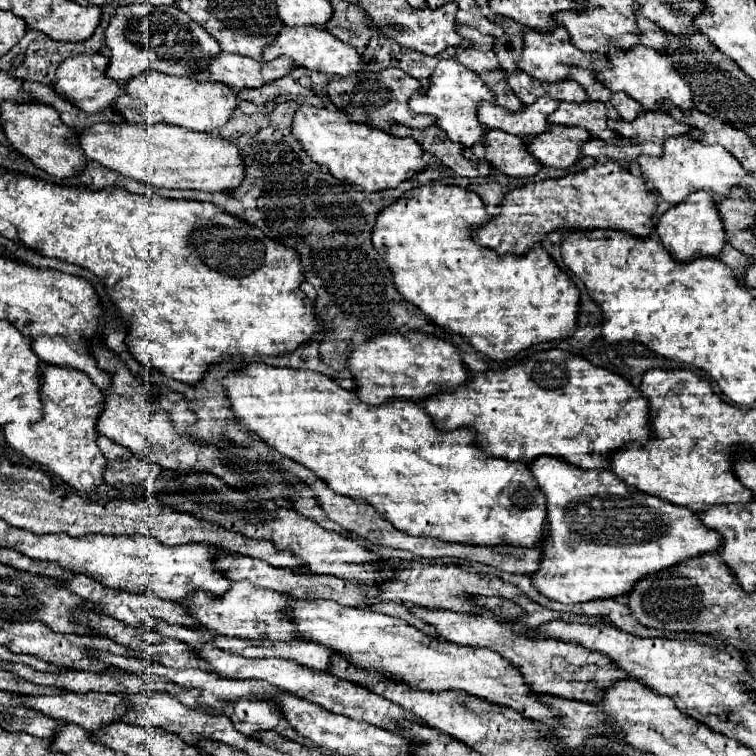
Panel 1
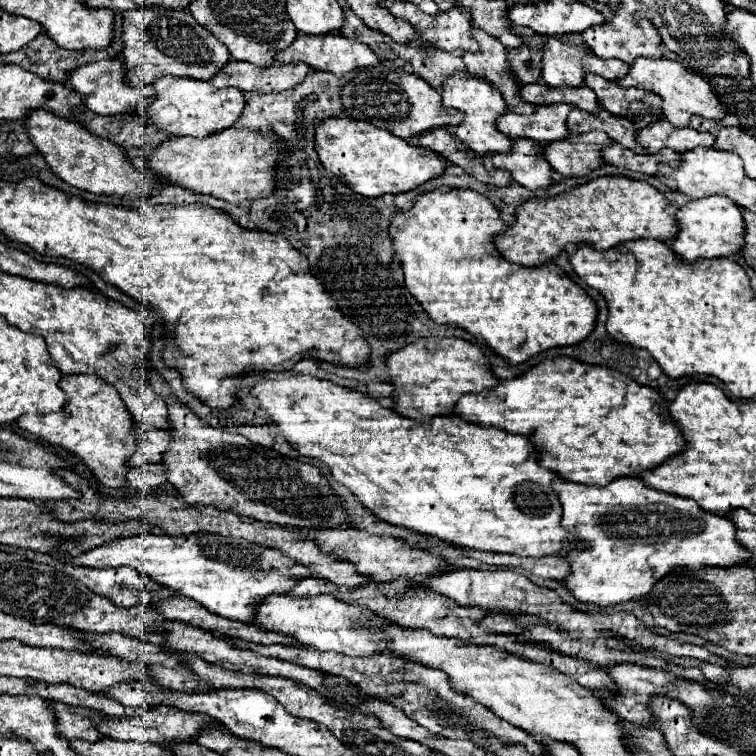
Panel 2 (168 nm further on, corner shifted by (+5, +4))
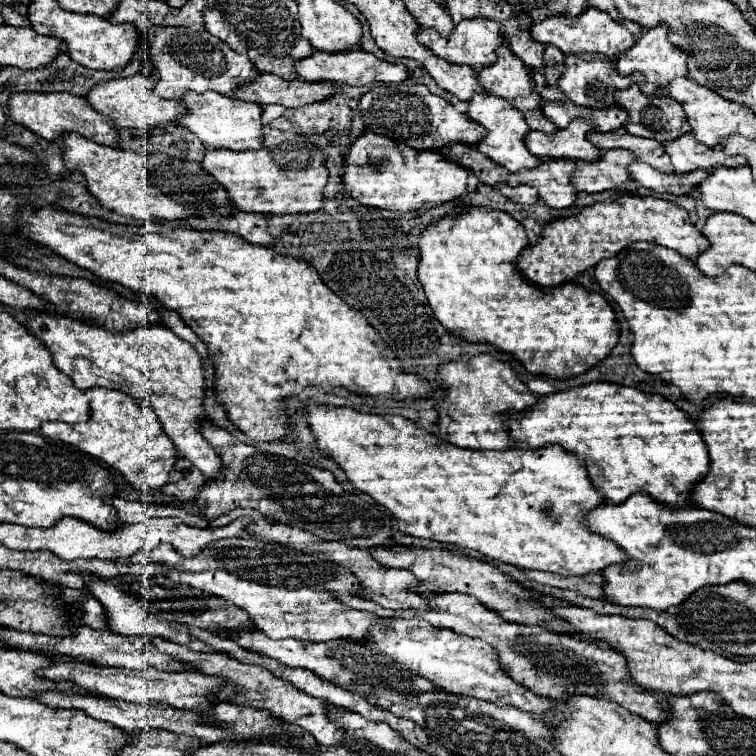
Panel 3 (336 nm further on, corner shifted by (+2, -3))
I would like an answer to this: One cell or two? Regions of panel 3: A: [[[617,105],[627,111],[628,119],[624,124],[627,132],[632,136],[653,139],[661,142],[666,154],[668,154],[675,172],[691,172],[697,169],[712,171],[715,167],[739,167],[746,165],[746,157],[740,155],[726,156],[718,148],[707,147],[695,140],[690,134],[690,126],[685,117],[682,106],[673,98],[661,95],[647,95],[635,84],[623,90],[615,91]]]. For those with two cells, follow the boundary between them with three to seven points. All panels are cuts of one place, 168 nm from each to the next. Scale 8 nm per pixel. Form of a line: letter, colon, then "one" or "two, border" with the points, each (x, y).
A: two, border (689, 133), (683, 133), (675, 139), (665, 140), (662, 143)

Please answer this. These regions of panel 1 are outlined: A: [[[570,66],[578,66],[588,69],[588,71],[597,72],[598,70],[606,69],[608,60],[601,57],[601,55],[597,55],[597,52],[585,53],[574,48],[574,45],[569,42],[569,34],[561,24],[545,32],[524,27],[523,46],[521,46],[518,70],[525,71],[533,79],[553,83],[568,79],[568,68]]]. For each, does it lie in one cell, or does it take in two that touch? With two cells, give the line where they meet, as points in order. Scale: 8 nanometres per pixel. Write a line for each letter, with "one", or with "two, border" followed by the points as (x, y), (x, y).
A: one

